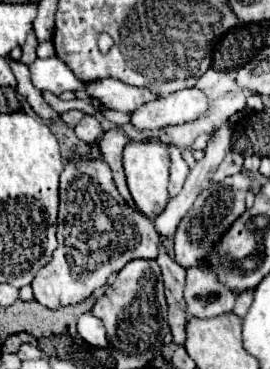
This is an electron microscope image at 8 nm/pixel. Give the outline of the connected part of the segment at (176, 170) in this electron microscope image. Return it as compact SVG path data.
M168 145L168 151L170 151L170 187L168 189L170 189L170 197L174 197L182 189L188 177L188 165L174 145Z

